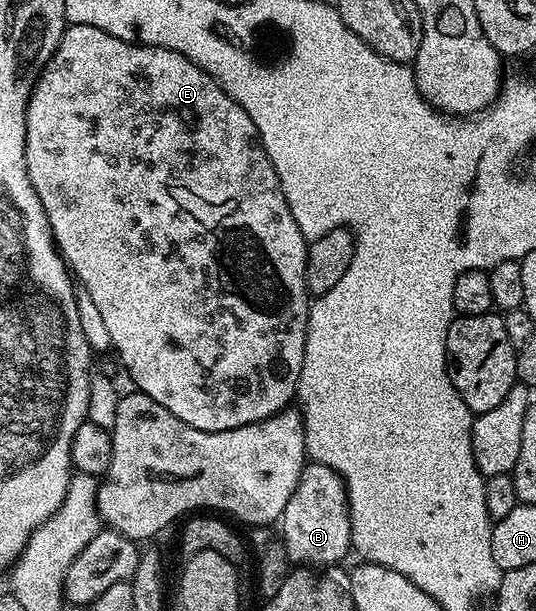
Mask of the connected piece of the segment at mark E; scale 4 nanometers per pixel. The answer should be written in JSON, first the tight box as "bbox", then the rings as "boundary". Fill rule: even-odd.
{"bbox":[26,25,312,433],"boundary":[[[70,25],[66,32],[62,34],[56,51],[50,56],[50,62],[39,72],[38,80],[34,83],[34,90],[30,96],[28,111],[26,112],[26,166],[28,167],[32,187],[46,212],[46,221],[50,224],[50,233],[54,237],[55,245],[58,246],[58,252],[62,254],[62,259],[66,262],[71,274],[76,278],[77,284],[86,289],[88,295],[92,295],[92,300],[96,303],[97,309],[100,310],[100,316],[103,317],[104,324],[106,324],[111,350],[115,354],[118,352],[118,357],[122,360],[127,375],[134,380],[133,388],[137,392],[156,399],[156,403],[160,403],[160,407],[168,407],[168,411],[172,411],[172,415],[176,415],[176,419],[180,419],[184,424],[209,433],[228,431],[236,427],[244,427],[253,421],[263,421],[274,413],[281,413],[295,400],[300,371],[304,367],[306,328],[308,327],[312,304],[312,294],[306,287],[306,250],[308,242],[306,236],[300,231],[300,227],[296,227],[296,219],[292,219],[292,211],[284,199],[280,179],[276,175],[264,147],[259,142],[258,132],[248,115],[248,111],[244,111],[244,107],[240,107],[240,103],[236,103],[230,98],[213,77],[209,77],[199,65],[192,63],[187,57],[171,49],[156,47],[155,45],[139,45],[124,39],[116,39],[116,35],[108,35],[108,31],[100,31],[100,27]]]}

